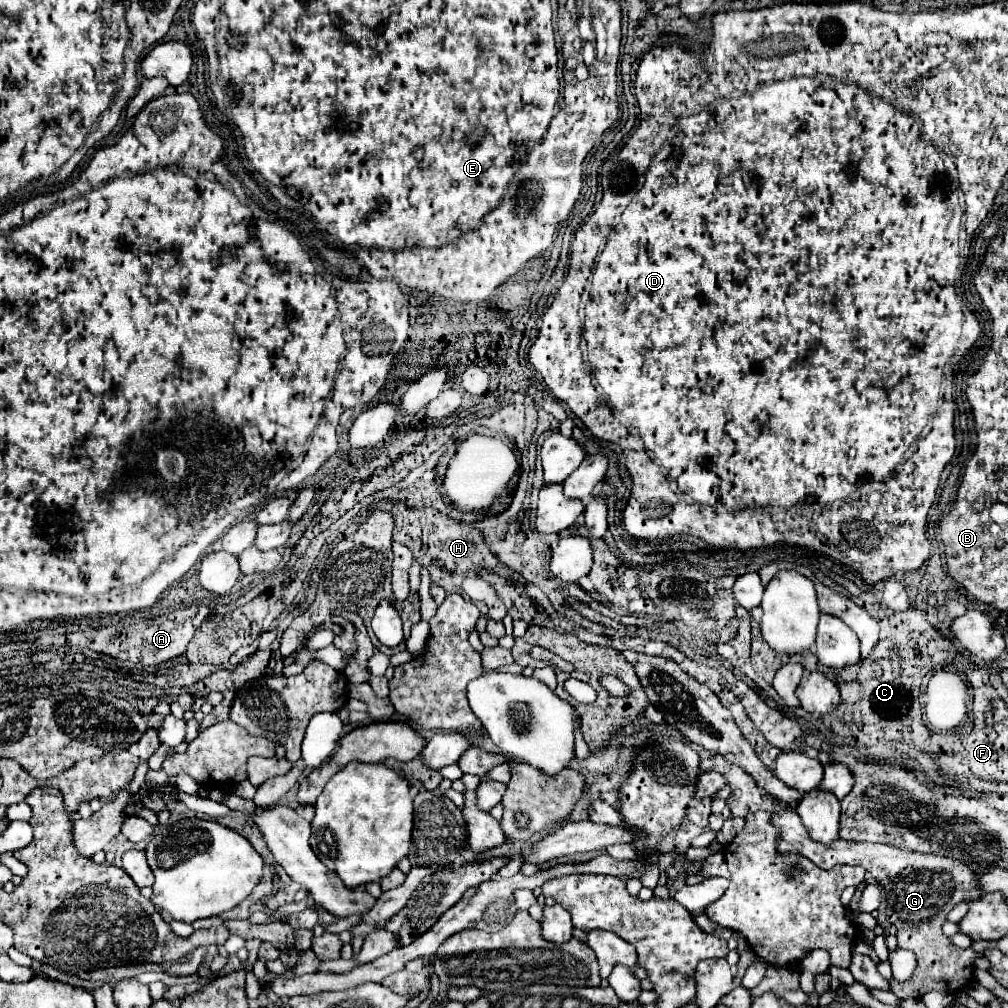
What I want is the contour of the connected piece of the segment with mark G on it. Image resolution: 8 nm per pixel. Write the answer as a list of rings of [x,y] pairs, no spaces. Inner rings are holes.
[[[783,808],[781,812],[771,814],[771,824],[779,830],[779,850],[795,852],[817,866],[831,870],[835,864],[859,864],[867,872],[871,872],[873,880],[881,886],[887,896],[887,920],[897,928],[899,948],[913,950],[917,954],[917,970],[907,982],[891,982],[891,992],[899,998],[921,998],[929,990],[937,990],[937,984],[945,984],[947,992],[959,992],[967,984],[975,982],[975,960],[981,958],[975,950],[957,948],[943,932],[941,926],[947,920],[947,914],[959,902],[975,902],[977,894],[977,876],[961,862],[935,856],[935,854],[917,854],[909,850],[901,850],[887,844],[871,844],[871,842],[847,842],[837,840],[833,846],[819,844],[809,838],[801,818],[791,808]]]

